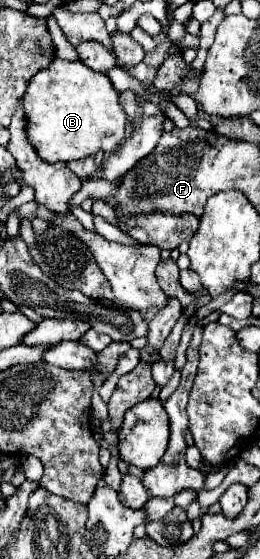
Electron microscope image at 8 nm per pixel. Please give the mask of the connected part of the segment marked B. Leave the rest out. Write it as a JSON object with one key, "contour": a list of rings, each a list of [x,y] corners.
{"contour":[[[59,57],[47,69],[41,69],[37,75],[31,77],[27,93],[25,93],[25,113],[29,117],[27,135],[33,147],[37,149],[39,157],[47,163],[67,163],[77,159],[95,157],[97,151],[113,153],[117,151],[119,143],[125,139],[127,133],[127,115],[119,101],[121,91],[117,91],[111,79],[105,73],[95,73],[93,69],[85,67],[81,61],[63,61]]]}

